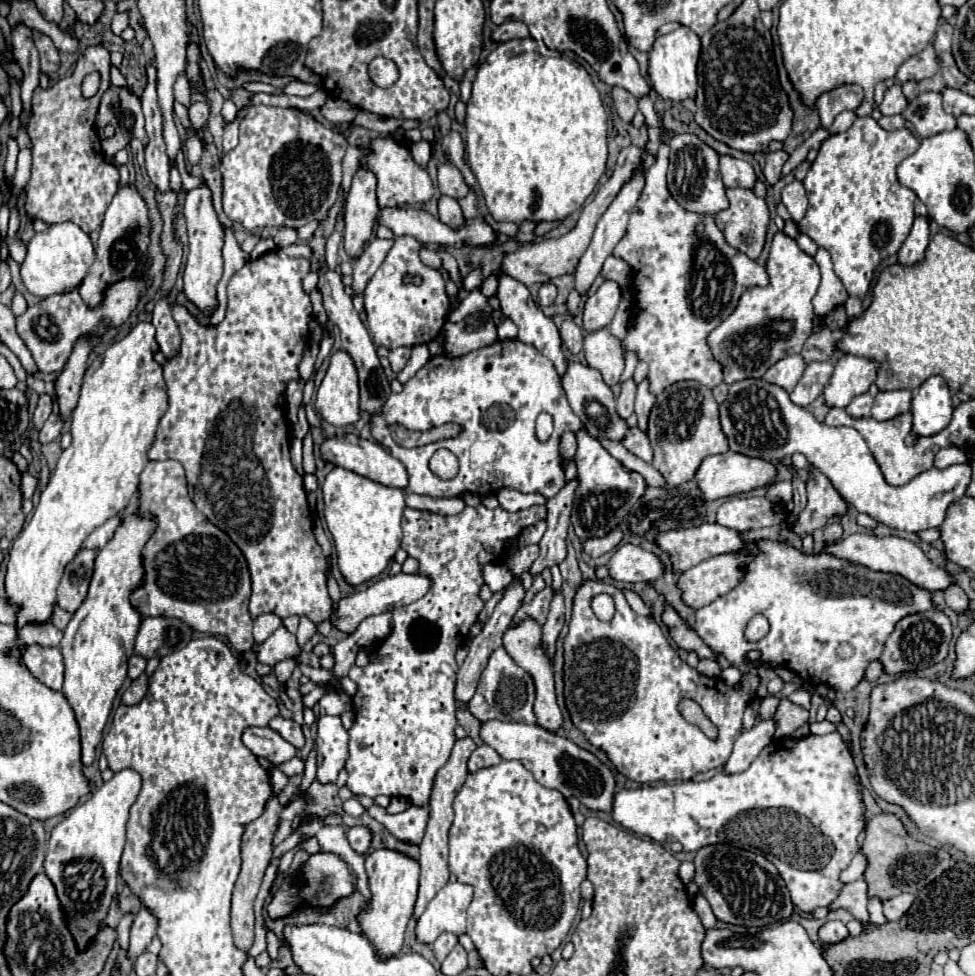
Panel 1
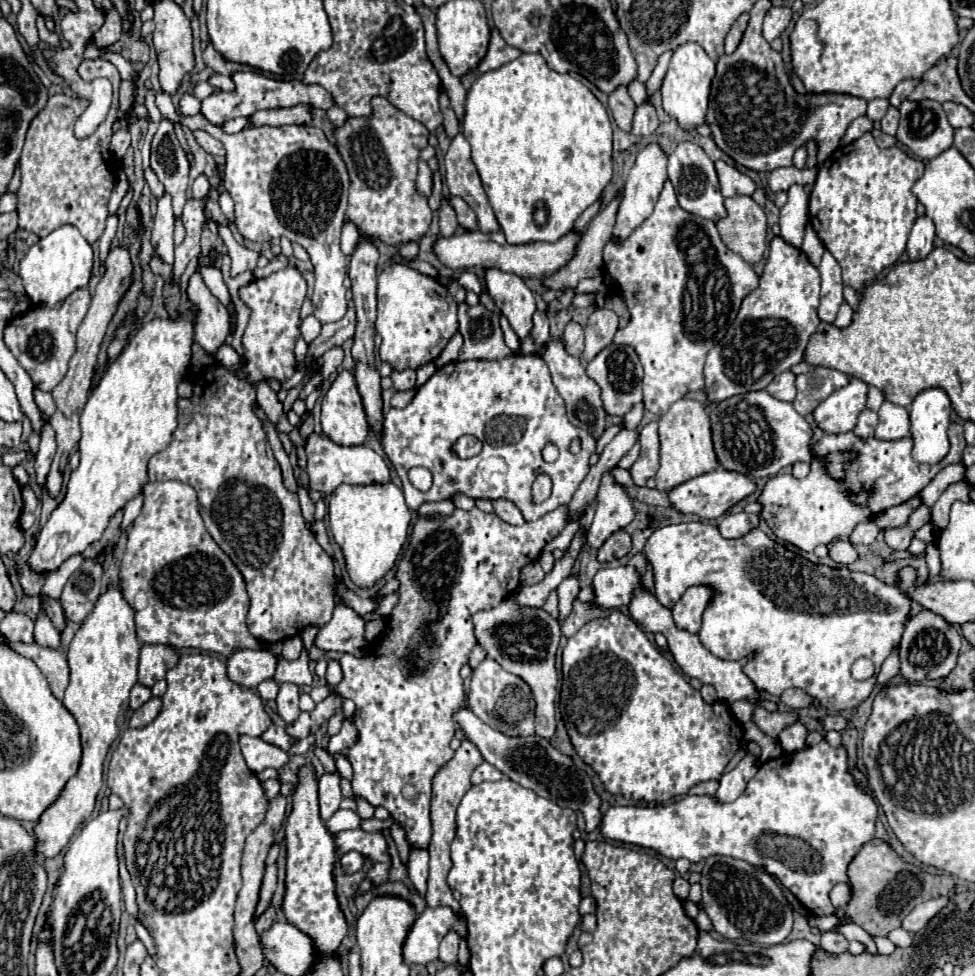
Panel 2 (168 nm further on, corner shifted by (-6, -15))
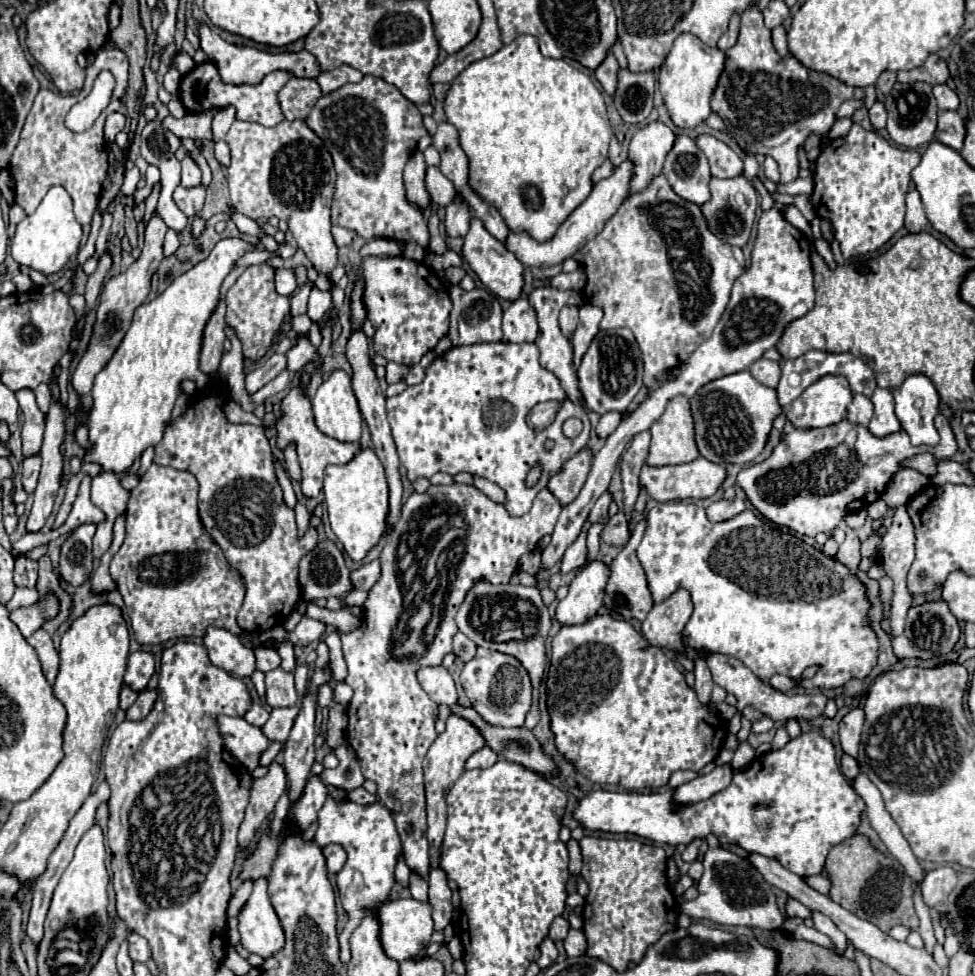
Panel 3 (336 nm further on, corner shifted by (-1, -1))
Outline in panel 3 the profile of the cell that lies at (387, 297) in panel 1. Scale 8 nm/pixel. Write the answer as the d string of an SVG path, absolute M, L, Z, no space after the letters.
M365 256L361 270L365 284L363 304L367 306L367 320L375 326L375 352L389 362L413 366L433 350L449 330L449 290L429 268L405 256Z

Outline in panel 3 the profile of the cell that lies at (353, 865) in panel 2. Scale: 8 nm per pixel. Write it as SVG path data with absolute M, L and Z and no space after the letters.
M339 844L325 846L323 856L325 856L325 866L327 866L329 874L337 874L343 868L345 860L347 860L347 854L345 854L343 846L339 846Z

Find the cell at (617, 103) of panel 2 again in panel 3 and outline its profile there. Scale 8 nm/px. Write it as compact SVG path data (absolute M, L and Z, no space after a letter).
M607 52L607 58L595 70L595 78L599 80L603 90L611 96L615 94L615 88L617 88L617 72L619 72L617 60L615 60L613 52Z

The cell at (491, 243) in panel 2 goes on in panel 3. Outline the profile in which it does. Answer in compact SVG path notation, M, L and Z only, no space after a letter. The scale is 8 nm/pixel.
M627 158L623 160L609 178L599 180L595 184L595 188L591 190L591 194L587 196L587 200L559 226L557 234L549 240L549 242L535 242L529 234L519 232L519 234L509 234L505 246L507 250L511 250L525 266L553 266L563 262L565 258L571 258L577 250L581 250L591 238L595 238L599 234L599 230L603 230L605 222L615 214L615 210L623 204L623 200L629 196L629 184L633 178L633 162Z

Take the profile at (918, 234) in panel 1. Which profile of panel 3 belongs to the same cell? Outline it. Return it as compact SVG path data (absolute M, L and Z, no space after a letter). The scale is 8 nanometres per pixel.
M917 190L907 192L907 214L905 214L905 228L909 232L921 232L927 224L927 216L923 210L923 202Z

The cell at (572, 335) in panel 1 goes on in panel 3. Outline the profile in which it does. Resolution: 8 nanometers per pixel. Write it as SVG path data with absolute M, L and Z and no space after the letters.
M563 306L561 314L559 314L559 326L561 326L563 336L571 338L577 328L577 322L579 322L579 308L577 306Z

